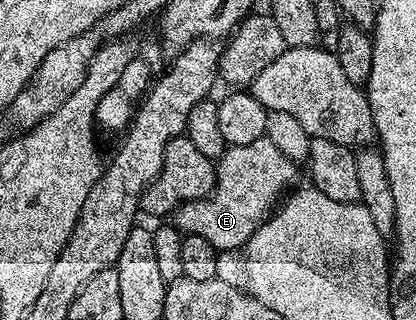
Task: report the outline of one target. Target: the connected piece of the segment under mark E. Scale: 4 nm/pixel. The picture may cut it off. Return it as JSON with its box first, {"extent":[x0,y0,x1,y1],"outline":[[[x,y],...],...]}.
{"extent":[174,136,297,252],"outline":[[[265,136],[254,140],[254,144],[228,146],[225,149],[224,155],[216,162],[216,185],[213,186],[212,193],[196,202],[182,204],[174,212],[174,225],[181,234],[202,236],[205,240],[210,240],[210,244],[214,244],[214,248],[219,251],[236,252],[247,246],[250,236],[254,236],[258,227],[268,221],[278,203],[285,197],[284,189],[297,185],[295,164],[270,139],[271,137]]]}

